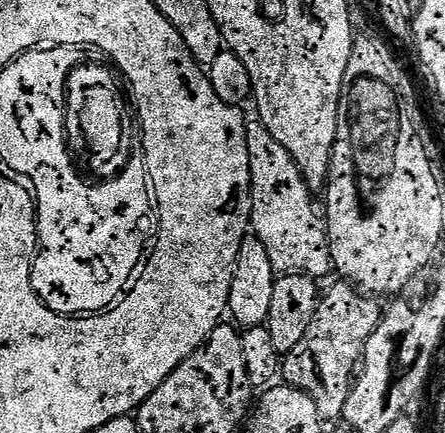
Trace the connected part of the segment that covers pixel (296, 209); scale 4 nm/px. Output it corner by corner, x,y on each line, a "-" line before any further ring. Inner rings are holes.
255,120
247,126
247,147
251,165
251,225
271,260
278,275
301,274
307,277
319,275
329,268
328,236
324,219
315,215
311,203
312,193
307,189
295,161
263,123

